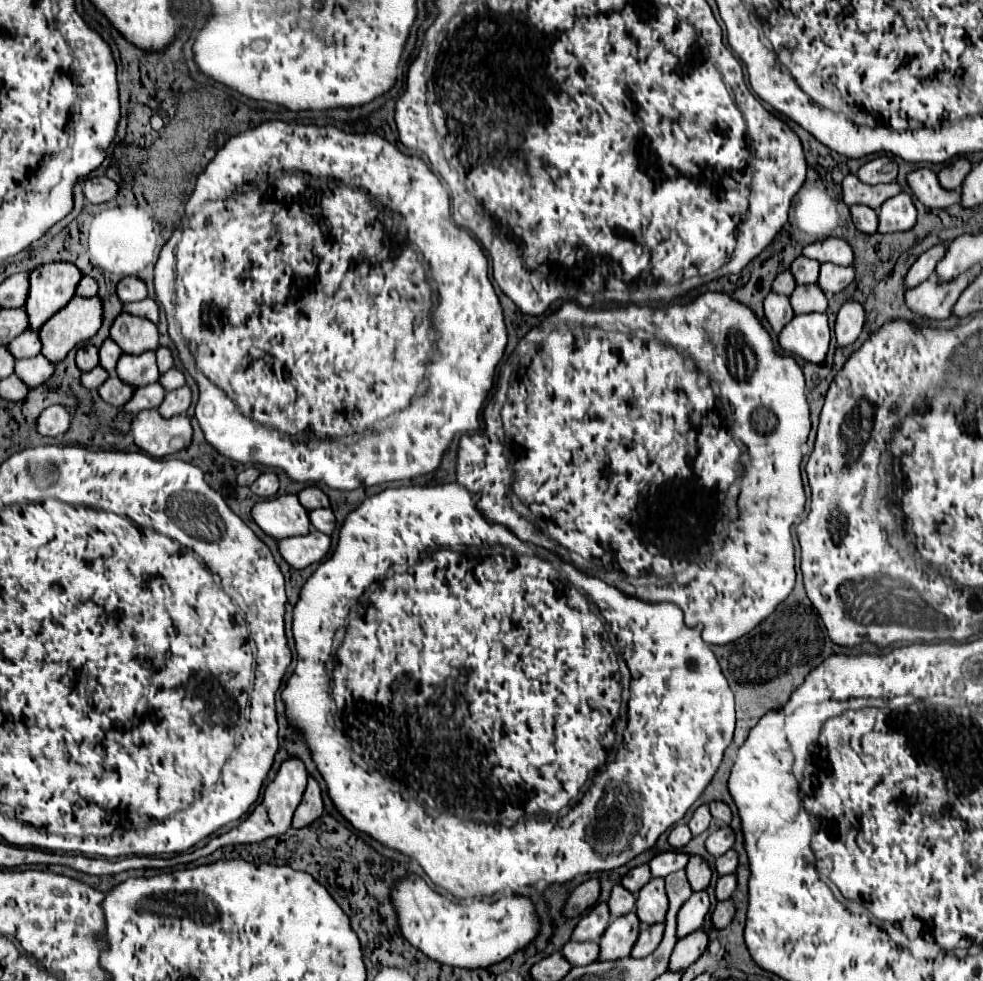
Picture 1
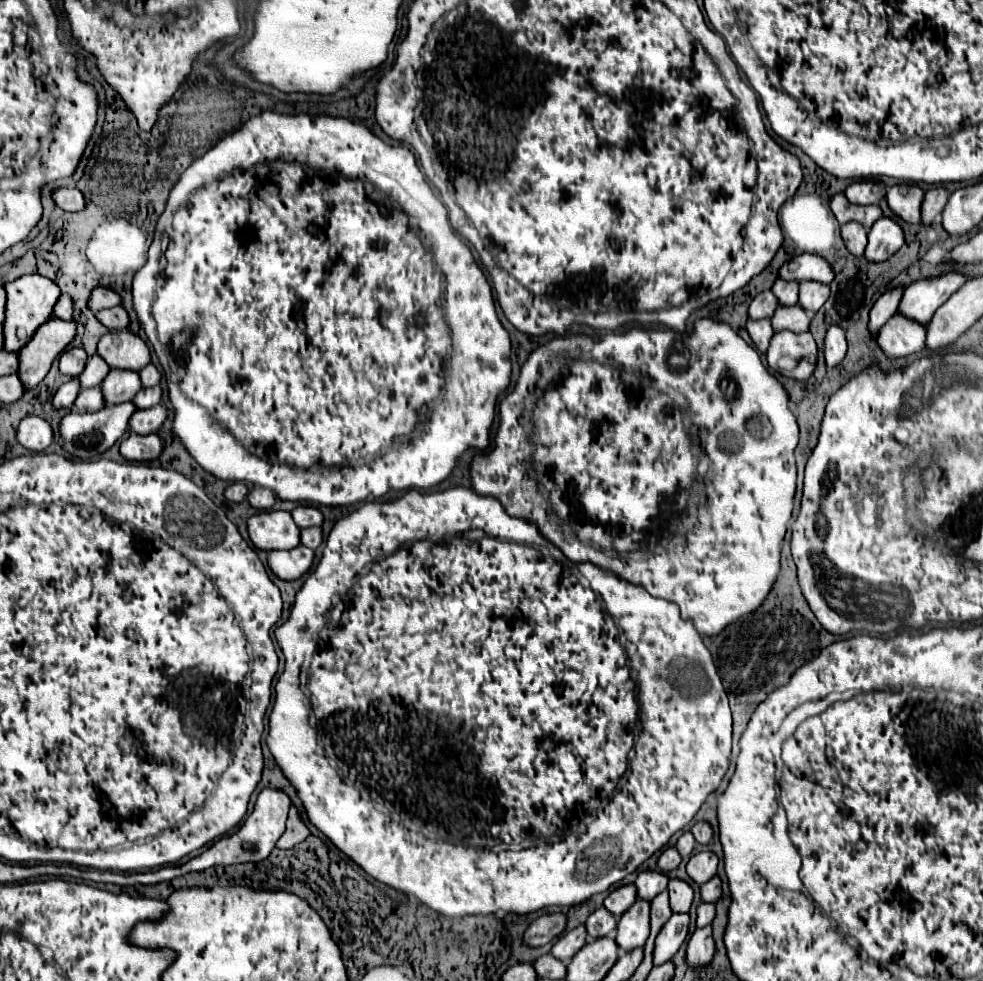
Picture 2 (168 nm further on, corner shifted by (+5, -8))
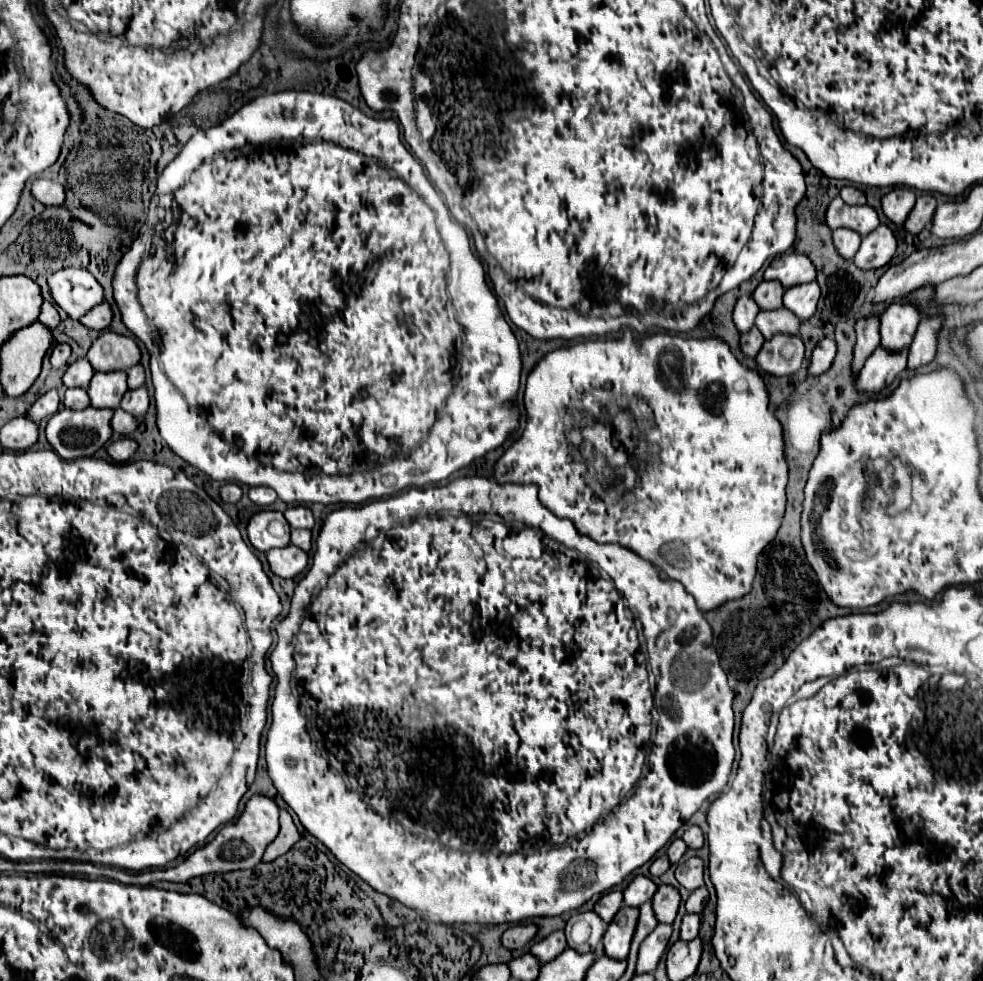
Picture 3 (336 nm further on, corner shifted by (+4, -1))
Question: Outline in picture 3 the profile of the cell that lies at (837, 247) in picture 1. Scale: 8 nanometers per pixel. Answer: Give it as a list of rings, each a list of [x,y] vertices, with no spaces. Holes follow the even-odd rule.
[[[787,254],[783,256],[783,266],[775,268],[769,266],[765,270],[765,280],[779,280],[785,288],[797,286],[797,284],[805,284],[805,282],[813,282],[817,278],[817,270],[813,268],[813,262],[805,256],[805,254]]]

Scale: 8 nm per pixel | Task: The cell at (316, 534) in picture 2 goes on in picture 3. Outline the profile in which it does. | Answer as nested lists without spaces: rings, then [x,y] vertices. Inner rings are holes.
[[[293,530],[291,532],[291,542],[299,548],[303,548],[305,552],[311,550],[311,530]]]

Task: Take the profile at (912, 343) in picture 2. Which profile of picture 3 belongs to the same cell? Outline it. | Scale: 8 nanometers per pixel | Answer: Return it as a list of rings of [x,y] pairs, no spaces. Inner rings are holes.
[[[877,346],[861,368],[857,388],[865,392],[879,392],[885,384],[891,384],[895,376],[907,368],[907,352],[909,348],[903,348],[901,352],[889,352],[887,348]]]

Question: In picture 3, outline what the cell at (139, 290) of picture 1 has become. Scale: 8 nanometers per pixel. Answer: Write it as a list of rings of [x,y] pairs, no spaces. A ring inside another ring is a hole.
[[[65,268],[49,276],[53,300],[71,318],[81,318],[93,306],[103,302],[103,286],[89,270]]]

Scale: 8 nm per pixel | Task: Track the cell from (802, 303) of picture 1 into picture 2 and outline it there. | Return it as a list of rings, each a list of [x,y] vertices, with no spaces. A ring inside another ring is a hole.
[[[798,305],[794,307],[778,307],[778,311],[774,311],[774,315],[770,317],[772,329],[774,331],[792,331],[792,333],[804,333],[810,327],[810,317],[804,315],[804,311],[800,311]]]

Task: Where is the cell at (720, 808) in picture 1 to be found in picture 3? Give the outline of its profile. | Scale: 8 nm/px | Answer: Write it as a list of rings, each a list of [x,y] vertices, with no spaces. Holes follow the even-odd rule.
[[[689,826],[683,834],[683,840],[687,842],[689,848],[701,848],[705,838],[703,838],[703,830],[699,826]]]

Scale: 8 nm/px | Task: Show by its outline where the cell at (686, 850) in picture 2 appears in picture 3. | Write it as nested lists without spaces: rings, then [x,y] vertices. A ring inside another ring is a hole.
[[[681,838],[673,840],[673,842],[671,842],[671,846],[669,846],[669,850],[667,850],[667,854],[669,854],[669,860],[671,860],[671,864],[679,862],[679,860],[681,860],[681,856],[685,854],[685,850],[687,850],[687,844],[685,844],[685,842],[681,840]]]

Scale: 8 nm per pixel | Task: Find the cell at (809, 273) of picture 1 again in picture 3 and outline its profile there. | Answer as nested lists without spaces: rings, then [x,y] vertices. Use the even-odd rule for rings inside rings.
[[[763,280],[755,292],[753,298],[759,304],[761,310],[777,310],[781,308],[781,296],[785,294],[785,288],[781,288],[781,284],[777,284],[775,280]]]

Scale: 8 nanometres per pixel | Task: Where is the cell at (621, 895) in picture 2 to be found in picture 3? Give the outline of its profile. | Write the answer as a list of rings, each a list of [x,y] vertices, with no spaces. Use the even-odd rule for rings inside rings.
[[[613,890],[609,894],[605,894],[597,904],[595,904],[595,912],[605,920],[605,922],[611,922],[613,916],[617,914],[617,910],[623,906],[623,892],[619,890]]]

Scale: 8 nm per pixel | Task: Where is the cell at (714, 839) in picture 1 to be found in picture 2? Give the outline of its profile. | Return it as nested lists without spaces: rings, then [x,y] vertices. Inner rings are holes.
[[[702,851],[690,857],[686,865],[686,873],[696,885],[702,885],[716,875],[716,867],[718,867],[718,857],[710,851]]]

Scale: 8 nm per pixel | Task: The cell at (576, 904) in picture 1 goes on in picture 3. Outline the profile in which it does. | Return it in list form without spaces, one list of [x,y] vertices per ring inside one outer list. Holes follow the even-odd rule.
[[[535,924],[511,926],[503,934],[503,946],[509,950],[521,950],[523,946],[527,946],[535,938],[537,932],[539,932],[539,928]]]

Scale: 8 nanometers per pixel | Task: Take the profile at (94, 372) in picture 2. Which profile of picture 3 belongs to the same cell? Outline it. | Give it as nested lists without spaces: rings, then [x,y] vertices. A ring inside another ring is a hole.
[[[81,358],[77,362],[73,362],[65,376],[63,376],[63,386],[65,388],[87,388],[89,386],[89,380],[95,376],[93,372],[93,366],[89,366],[89,360],[87,358]]]

